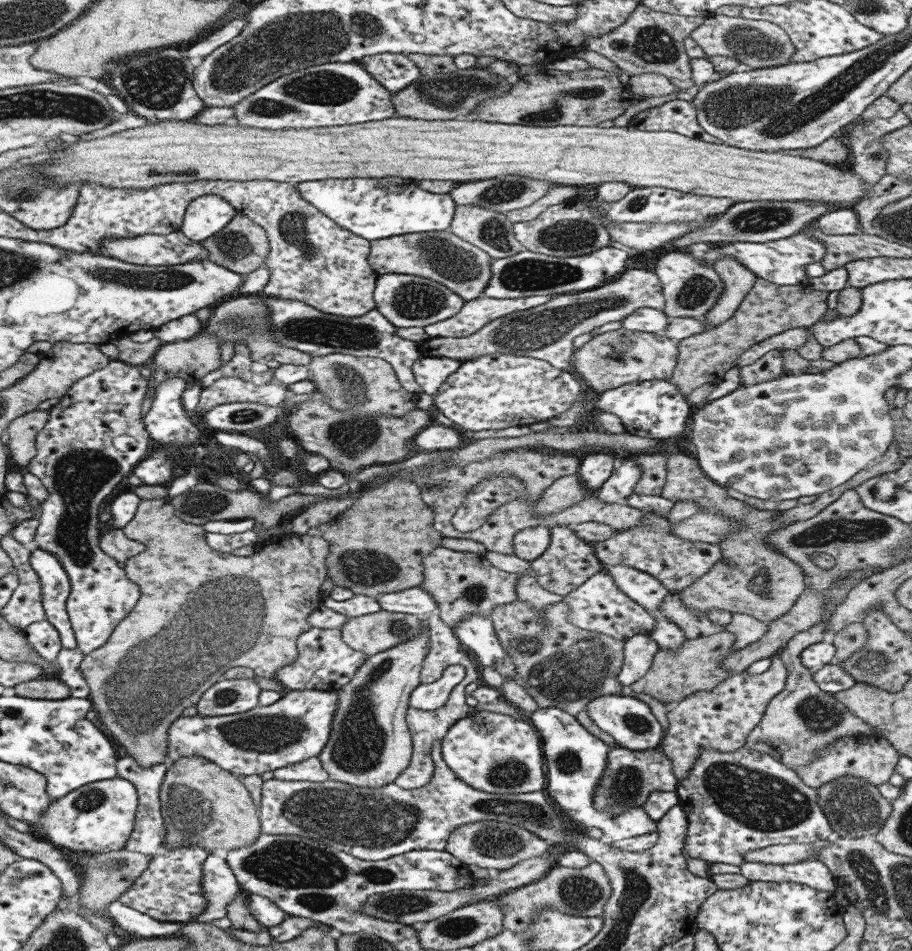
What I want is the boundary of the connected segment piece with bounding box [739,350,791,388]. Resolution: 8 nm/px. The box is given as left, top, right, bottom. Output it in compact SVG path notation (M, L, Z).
M772 350L768 354L764 354L758 362L740 368L741 379L740 386L748 388L754 384L767 380L776 380L782 375L790 375L791 373L784 369L784 359L780 350Z

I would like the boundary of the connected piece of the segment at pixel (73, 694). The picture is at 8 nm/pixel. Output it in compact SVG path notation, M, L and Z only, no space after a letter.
M62 648L56 657L59 664L57 678L68 685L70 697L74 699L88 699L90 694L87 680L79 669L84 655L78 648Z

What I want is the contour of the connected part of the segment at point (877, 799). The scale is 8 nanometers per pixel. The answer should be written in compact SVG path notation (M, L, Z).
M840 777L817 788L818 805L830 822L834 835L854 838L873 837L890 818L892 806L877 788L864 779Z

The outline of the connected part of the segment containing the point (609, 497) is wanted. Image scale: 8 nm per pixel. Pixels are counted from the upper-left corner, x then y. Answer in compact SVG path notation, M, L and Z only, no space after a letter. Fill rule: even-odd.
M624 458L618 463L612 476L596 490L597 497L602 502L623 502L634 490L634 485L642 476L642 469L632 461L632 458Z

